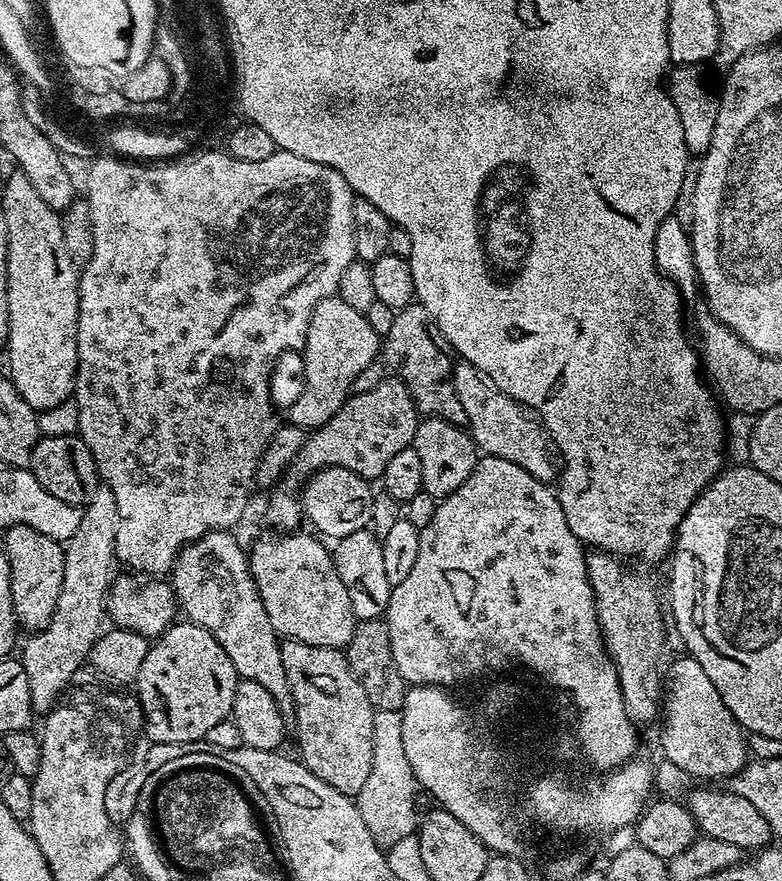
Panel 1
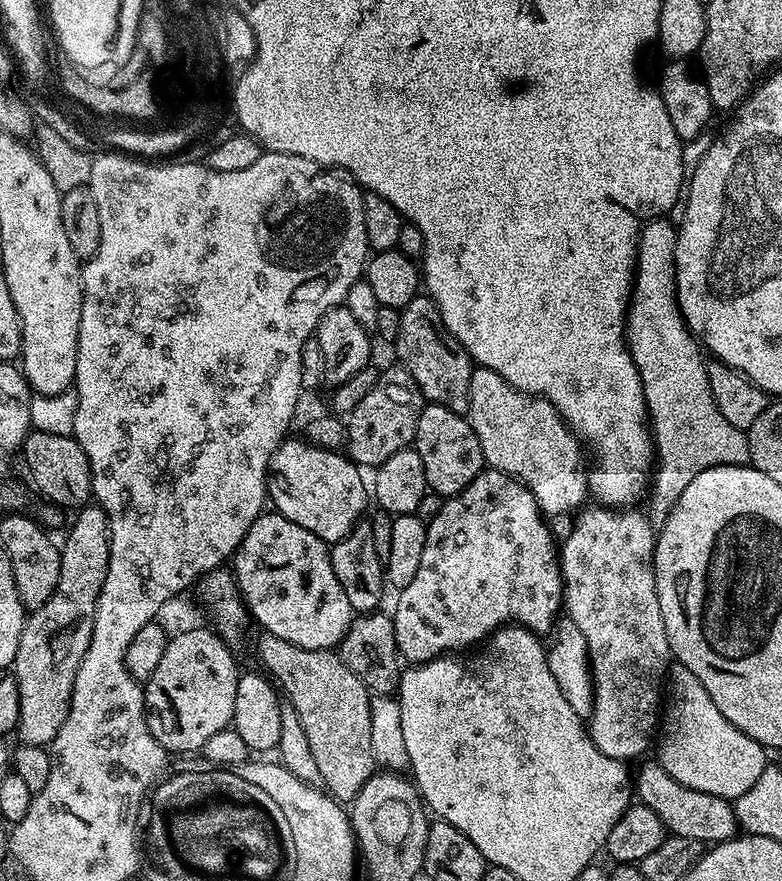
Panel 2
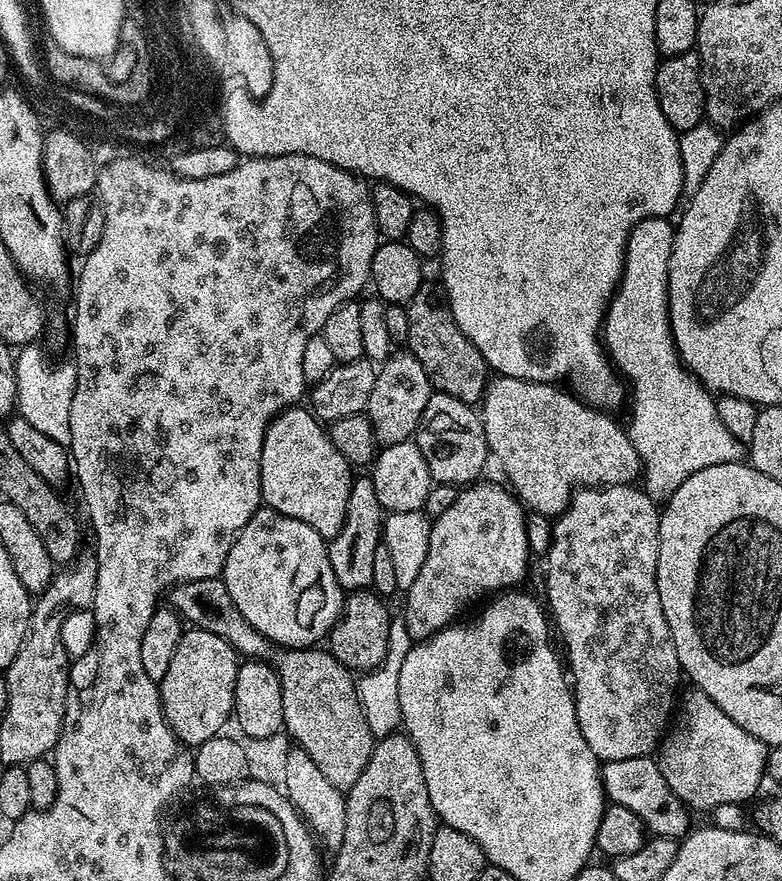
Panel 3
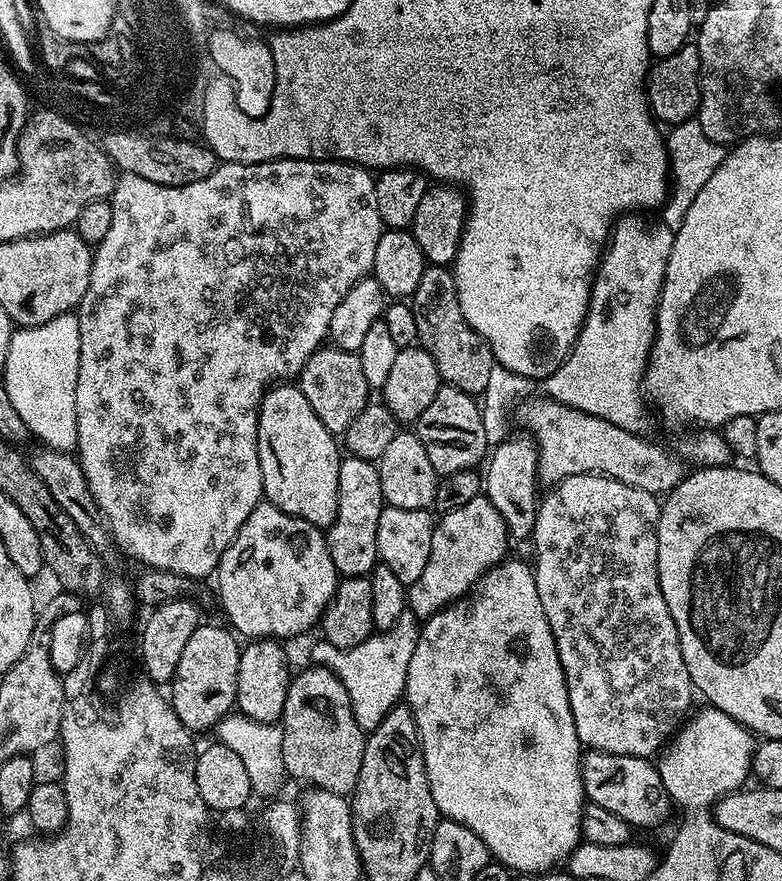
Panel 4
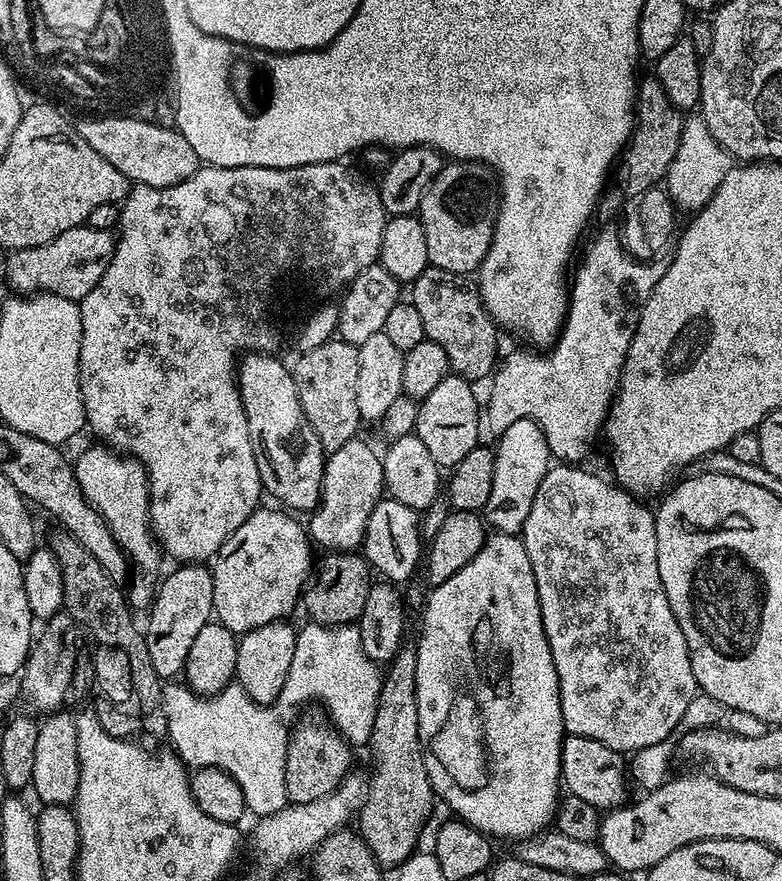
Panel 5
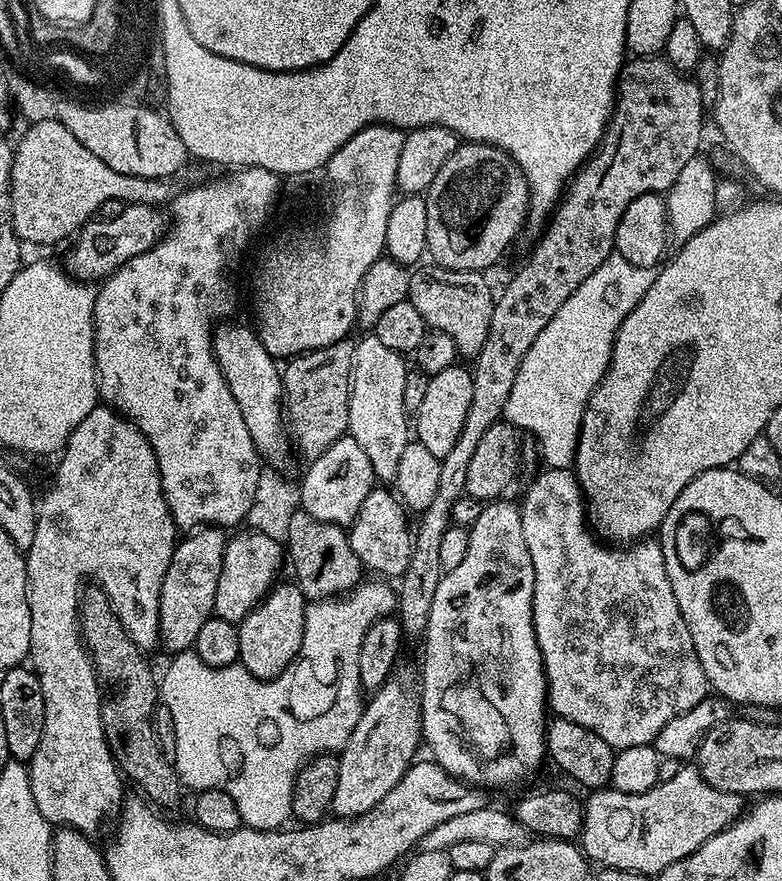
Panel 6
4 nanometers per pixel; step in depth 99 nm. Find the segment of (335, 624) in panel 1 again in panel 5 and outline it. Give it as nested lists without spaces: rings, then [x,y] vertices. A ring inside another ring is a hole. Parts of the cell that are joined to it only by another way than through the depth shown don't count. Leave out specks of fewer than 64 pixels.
[[[257,507],[250,518],[226,538],[211,565],[215,619],[237,634],[291,617],[314,571],[314,545],[307,527],[279,507],[264,507]]]

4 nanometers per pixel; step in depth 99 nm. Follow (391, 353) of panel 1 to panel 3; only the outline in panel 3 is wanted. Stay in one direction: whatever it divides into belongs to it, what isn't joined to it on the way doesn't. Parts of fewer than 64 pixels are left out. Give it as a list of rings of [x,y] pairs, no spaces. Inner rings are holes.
[[[435,283],[421,284],[418,294],[414,294],[412,303],[407,305],[410,318],[407,351],[418,358],[418,362],[422,362],[422,370],[426,370],[426,378],[435,391],[445,392],[473,406],[479,405],[490,379],[488,363],[474,342],[470,342],[470,338],[458,330],[458,322],[454,322],[454,314],[448,308],[448,295],[444,293],[444,285]]]

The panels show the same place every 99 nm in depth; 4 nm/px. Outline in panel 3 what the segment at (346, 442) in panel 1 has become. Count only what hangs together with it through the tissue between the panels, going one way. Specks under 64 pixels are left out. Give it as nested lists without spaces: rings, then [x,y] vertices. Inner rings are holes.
[[[400,350],[389,355],[376,373],[374,390],[366,409],[377,441],[385,445],[413,439],[416,427],[420,425],[422,410],[426,410],[426,402],[430,402],[433,391],[432,383],[426,378],[426,370],[422,370],[422,362],[418,362],[411,352]]]

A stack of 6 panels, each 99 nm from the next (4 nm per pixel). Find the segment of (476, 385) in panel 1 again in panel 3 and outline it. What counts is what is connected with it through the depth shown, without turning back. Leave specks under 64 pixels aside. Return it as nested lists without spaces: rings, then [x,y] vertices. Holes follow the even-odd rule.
[[[496,374],[489,379],[478,408],[491,459],[500,463],[505,476],[503,479],[529,513],[537,512],[549,518],[561,516],[579,489],[632,484],[642,476],[638,450],[634,450],[634,442],[628,436],[625,425],[611,420],[607,411],[586,404],[571,391],[563,392],[560,388],[563,387],[555,383],[543,384]]]

